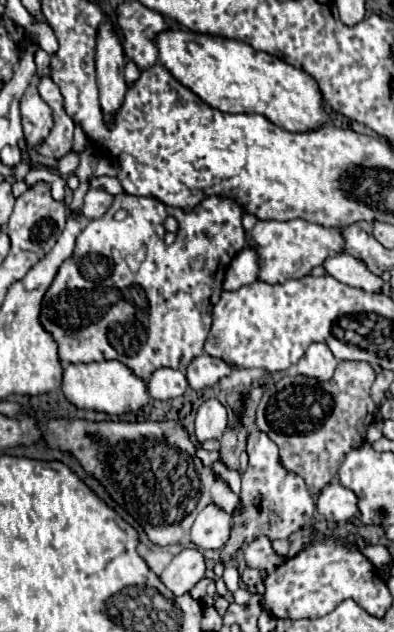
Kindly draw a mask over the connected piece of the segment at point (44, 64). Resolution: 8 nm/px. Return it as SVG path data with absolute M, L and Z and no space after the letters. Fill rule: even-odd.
M41 48L35 54L35 63L39 77L50 75L50 56Z

